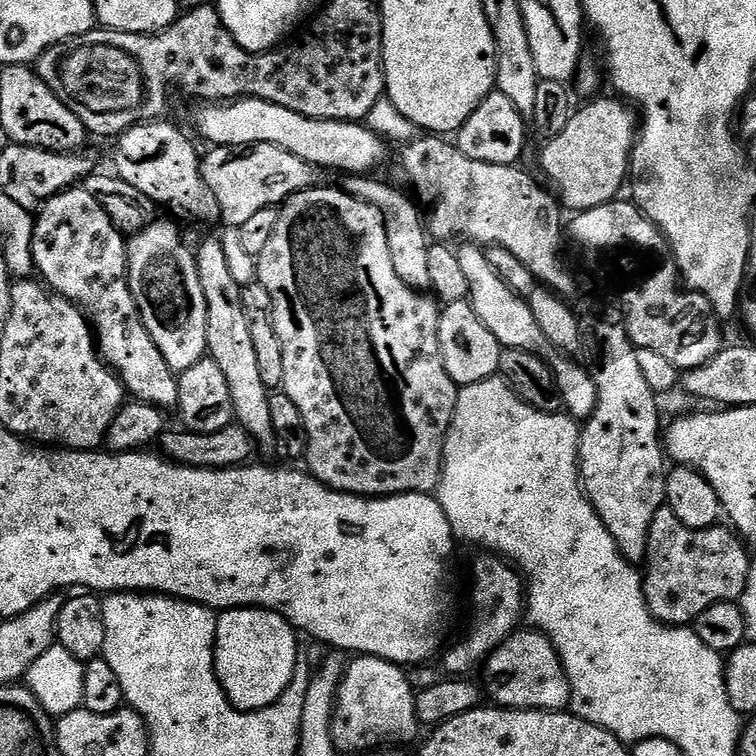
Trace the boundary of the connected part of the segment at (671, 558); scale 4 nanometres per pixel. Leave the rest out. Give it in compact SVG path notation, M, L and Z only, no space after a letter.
M668 506L654 514L654 522L650 522L648 558L642 568L642 579L644 597L655 620L669 626L688 626L698 618L698 614L702 614L702 610L710 610L710 606L739 601L742 590L746 590L750 552L735 531L722 527L690 529L678 520L678 515Z

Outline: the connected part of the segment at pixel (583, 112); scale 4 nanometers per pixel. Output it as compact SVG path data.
M620 98L593 99L585 108L577 107L566 130L547 141L540 152L540 164L560 195L559 203L573 213L585 212L617 199L620 187L630 176L632 147L638 135L637 113Z

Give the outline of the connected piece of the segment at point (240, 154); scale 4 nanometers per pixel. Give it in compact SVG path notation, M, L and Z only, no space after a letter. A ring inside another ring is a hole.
M254 144L246 148L213 147L212 152L203 153L200 173L210 186L210 194L218 202L220 220L229 228L239 228L258 210L283 205L295 192L321 183L321 173L312 164L294 158L290 150L282 150L269 144Z

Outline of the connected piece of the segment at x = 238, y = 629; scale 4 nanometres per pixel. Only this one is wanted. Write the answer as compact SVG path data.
M230 608L219 613L216 622L216 677L230 703L239 712L261 711L270 707L291 685L298 649L297 629L276 612L265 608Z

